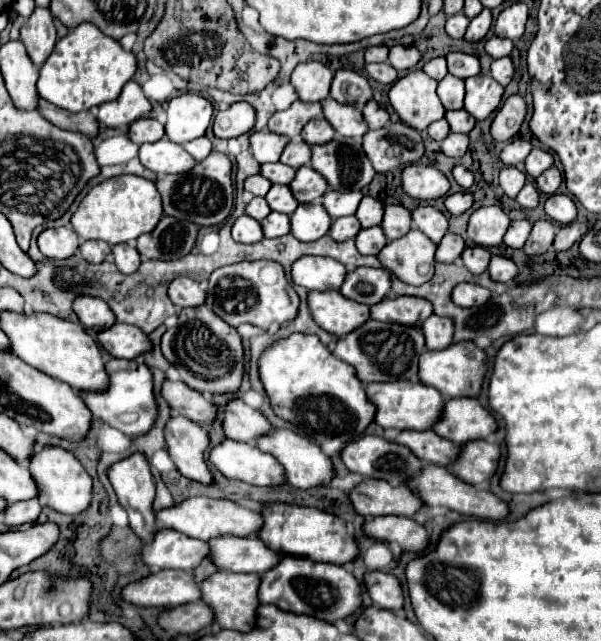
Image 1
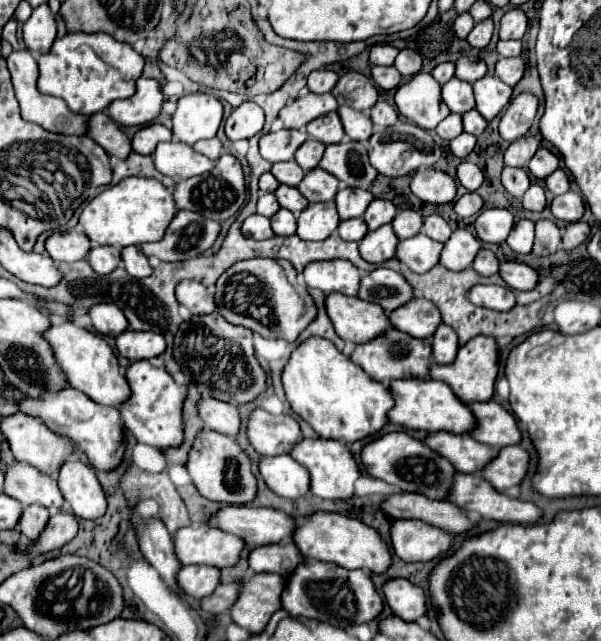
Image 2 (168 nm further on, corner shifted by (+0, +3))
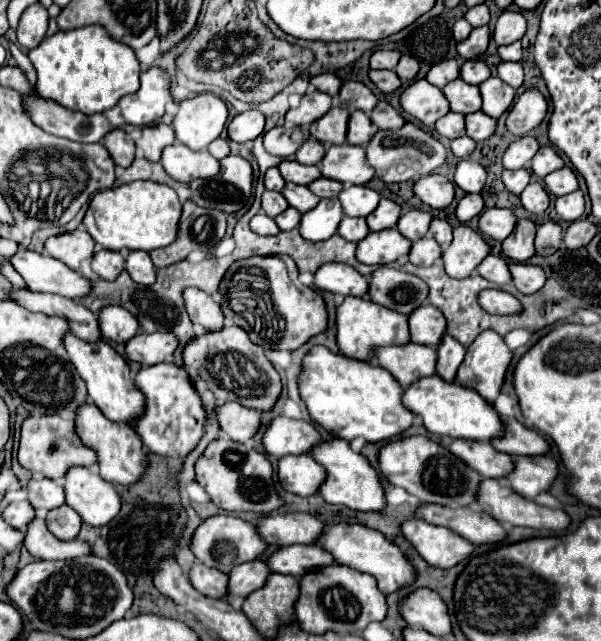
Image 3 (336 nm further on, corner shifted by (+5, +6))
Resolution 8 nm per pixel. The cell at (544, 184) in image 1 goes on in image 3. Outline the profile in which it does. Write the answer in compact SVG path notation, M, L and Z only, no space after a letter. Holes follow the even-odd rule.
M568 166L550 172L550 174L544 178L544 184L546 184L548 192L552 192L552 194L556 194L556 196L564 196L564 194L576 192L576 190L580 188L574 170L568 168Z

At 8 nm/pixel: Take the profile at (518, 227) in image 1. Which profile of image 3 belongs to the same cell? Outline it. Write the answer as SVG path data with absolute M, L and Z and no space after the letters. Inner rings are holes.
M518 220L514 232L502 242L502 252L512 262L528 262L536 250L534 250L534 236L538 226L532 220Z

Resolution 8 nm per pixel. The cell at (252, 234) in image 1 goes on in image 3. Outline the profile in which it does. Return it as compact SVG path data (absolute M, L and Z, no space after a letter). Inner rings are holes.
M256 214L250 222L250 228L256 232L256 234L266 234L266 236L274 236L280 232L278 224L274 222L274 218L268 218L266 214Z

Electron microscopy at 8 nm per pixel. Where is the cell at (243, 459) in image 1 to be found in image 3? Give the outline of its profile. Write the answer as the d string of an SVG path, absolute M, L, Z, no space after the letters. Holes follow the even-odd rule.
M310 454L286 456L278 464L278 480L284 490L298 496L312 496L326 480L326 468Z

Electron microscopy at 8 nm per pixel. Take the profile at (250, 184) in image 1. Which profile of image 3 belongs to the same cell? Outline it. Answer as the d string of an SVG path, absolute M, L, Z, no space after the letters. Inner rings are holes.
M270 168L270 170L266 172L266 176L264 176L264 186L266 186L266 190L278 190L278 192L286 186L286 182L284 182L284 178L282 178L282 174L280 174L278 168Z

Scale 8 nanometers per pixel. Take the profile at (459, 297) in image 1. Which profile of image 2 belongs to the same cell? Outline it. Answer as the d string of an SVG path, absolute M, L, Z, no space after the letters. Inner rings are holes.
M475 285L471 287L467 299L473 305L495 311L509 311L515 305L513 291L509 287L499 287L499 285Z

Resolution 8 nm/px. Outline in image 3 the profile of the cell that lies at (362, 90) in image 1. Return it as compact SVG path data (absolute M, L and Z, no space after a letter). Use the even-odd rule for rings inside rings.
M346 82L340 88L338 96L342 100L342 106L346 106L350 110L362 110L366 114L370 114L378 104L378 98L362 82Z

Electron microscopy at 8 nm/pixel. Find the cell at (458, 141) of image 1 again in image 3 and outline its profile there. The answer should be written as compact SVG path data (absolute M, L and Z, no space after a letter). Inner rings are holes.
M462 136L462 138L456 138L452 142L452 152L456 158L468 158L472 154L472 150L476 148L476 142L470 140L468 136Z

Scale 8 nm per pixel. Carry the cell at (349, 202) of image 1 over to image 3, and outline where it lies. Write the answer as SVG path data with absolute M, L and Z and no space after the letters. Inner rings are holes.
M350 186L340 192L340 202L346 216L368 216L376 210L380 194L368 186Z

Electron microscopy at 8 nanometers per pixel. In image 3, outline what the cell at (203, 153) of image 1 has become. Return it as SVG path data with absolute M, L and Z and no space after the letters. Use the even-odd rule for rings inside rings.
M218 138L218 140L214 140L214 142L208 146L208 152L210 152L214 158L222 160L222 158L226 158L226 156L230 154L230 148L228 148L228 142L226 142L226 140Z

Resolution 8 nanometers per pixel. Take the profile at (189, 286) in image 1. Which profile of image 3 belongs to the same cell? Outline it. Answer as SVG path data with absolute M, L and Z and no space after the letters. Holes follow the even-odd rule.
M186 288L184 300L194 326L206 332L218 332L224 328L224 314L221 306L216 304L216 300L210 294L198 288Z

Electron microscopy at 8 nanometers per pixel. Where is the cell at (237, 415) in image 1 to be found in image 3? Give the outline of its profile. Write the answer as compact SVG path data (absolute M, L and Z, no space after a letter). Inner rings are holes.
M278 416L264 434L264 448L268 454L282 458L288 454L310 454L320 440L320 432L312 422Z

